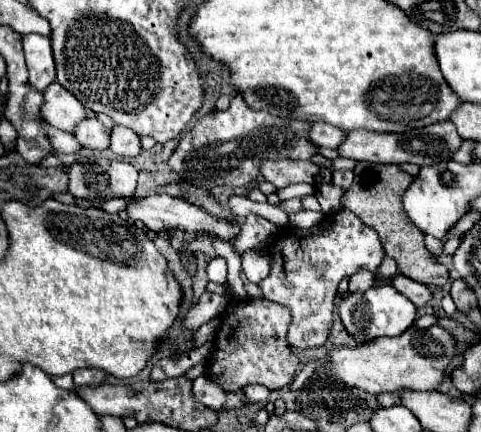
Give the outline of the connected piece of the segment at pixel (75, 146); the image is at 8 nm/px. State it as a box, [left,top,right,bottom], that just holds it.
[44,126,82,154]

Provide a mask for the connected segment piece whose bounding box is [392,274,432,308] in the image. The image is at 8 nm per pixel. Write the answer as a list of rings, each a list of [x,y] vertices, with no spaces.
[[[396,274],[392,286],[402,292],[406,298],[410,298],[418,308],[426,306],[430,300],[432,300],[432,290],[426,286],[426,284],[418,284],[418,282],[412,282],[410,278],[402,276],[402,274]]]

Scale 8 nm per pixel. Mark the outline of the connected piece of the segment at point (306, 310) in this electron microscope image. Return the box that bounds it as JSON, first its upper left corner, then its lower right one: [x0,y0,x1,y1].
[260,208,386,348]

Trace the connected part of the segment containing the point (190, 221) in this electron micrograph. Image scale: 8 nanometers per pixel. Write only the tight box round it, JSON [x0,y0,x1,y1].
[126,192,240,244]

